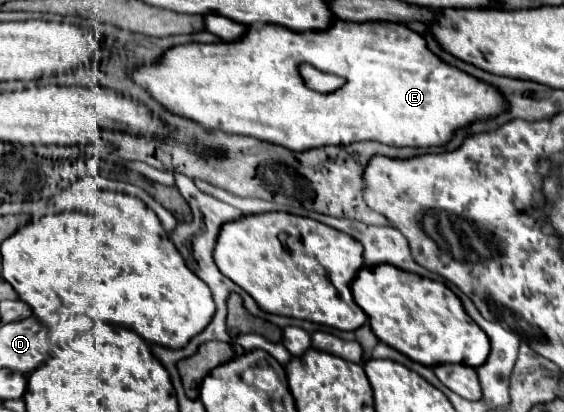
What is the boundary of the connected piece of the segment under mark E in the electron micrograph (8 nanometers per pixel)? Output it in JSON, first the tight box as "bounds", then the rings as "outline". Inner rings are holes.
{"bounds":[131,20,503,152],"outline":[[[335,20],[329,28],[325,30],[313,30],[313,32],[293,32],[289,28],[283,26],[275,26],[275,24],[251,24],[245,32],[245,36],[241,36],[235,42],[215,42],[215,44],[181,44],[181,46],[173,46],[167,52],[163,52],[163,56],[155,62],[155,64],[145,64],[135,68],[131,74],[131,80],[141,86],[143,90],[147,90],[151,94],[151,98],[155,98],[165,110],[169,110],[171,114],[183,116],[187,120],[197,122],[199,126],[203,126],[205,130],[223,130],[227,134],[241,134],[241,136],[251,136],[263,142],[271,142],[295,152],[303,152],[309,148],[319,148],[319,146],[329,146],[329,144],[353,144],[353,142],[361,142],[361,140],[377,140],[389,146],[441,146],[445,144],[453,132],[457,128],[461,128],[463,124],[469,124],[471,120],[477,120],[479,116],[497,116],[499,112],[503,112],[503,100],[499,100],[499,92],[495,92],[495,88],[487,88],[487,84],[479,84],[477,80],[471,80],[471,76],[467,76],[465,72],[459,72],[457,68],[451,68],[449,64],[443,64],[443,60],[439,60],[433,52],[429,52],[429,48],[425,46],[425,40],[415,34],[413,30],[405,28],[403,24],[395,24],[395,22],[343,22],[343,20]],[[301,62],[309,62],[315,68],[329,72],[329,74],[337,74],[341,78],[345,78],[345,86],[331,92],[331,94],[319,94],[315,90],[309,90],[301,76],[297,66]]]}

